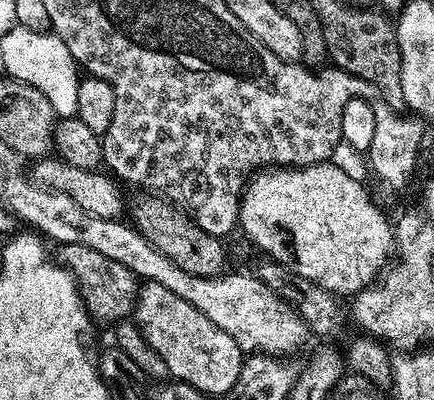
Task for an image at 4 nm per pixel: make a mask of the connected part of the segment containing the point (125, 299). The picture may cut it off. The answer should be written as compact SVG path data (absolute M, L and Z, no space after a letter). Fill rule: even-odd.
M75 244L57 245L57 263L74 277L83 307L91 321L113 326L125 321L134 311L139 281L128 270L128 266L120 266L120 262L112 262L104 258L104 254L96 254L96 250L88 250L88 246Z

